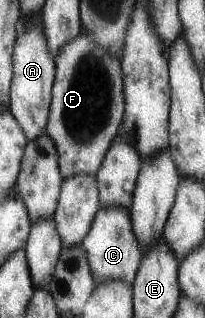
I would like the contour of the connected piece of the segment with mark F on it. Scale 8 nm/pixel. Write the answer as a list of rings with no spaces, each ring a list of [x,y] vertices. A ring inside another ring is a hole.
[[[81,27],[79,35],[76,35],[75,39],[71,39],[63,47],[59,47],[53,61],[54,80],[45,133],[55,147],[61,181],[74,175],[96,175],[122,121],[124,99],[120,59],[115,59],[113,55],[109,55],[107,49],[95,45]]]

